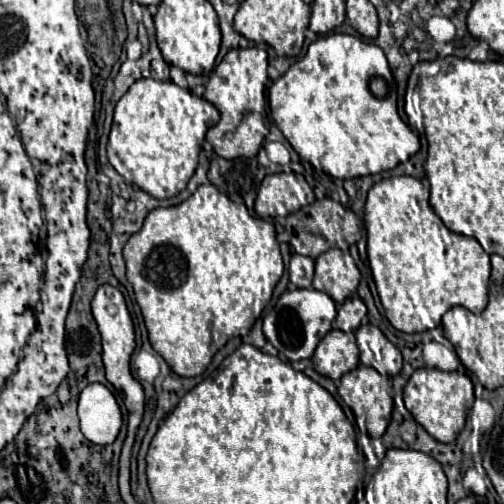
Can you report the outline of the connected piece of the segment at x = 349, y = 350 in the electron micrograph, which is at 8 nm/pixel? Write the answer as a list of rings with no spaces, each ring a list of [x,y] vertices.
[[[332,329],[318,343],[318,347],[312,355],[312,363],[320,375],[326,375],[332,381],[338,381],[344,373],[358,367],[358,363],[360,363],[358,355],[360,355],[360,351],[358,351],[354,333],[344,333],[340,329]]]

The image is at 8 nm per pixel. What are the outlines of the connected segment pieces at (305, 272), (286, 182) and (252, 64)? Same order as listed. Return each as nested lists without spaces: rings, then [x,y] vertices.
[[[294,253],[290,259],[290,265],[288,265],[288,275],[296,287],[310,289],[312,277],[314,277],[314,259]]]
[[[274,173],[264,177],[254,209],[262,219],[286,217],[314,201],[313,189],[303,175]]]
[[[248,47],[248,49],[232,49],[226,53],[226,57],[220,61],[220,65],[214,69],[210,81],[206,83],[204,99],[210,101],[220,111],[220,121],[206,133],[206,141],[212,143],[214,151],[224,159],[236,159],[236,157],[256,157],[258,149],[262,147],[268,127],[264,125],[266,117],[266,83],[268,83],[268,55],[264,49]]]

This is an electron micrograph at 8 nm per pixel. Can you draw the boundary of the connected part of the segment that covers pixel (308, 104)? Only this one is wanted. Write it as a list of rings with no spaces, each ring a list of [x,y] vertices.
[[[332,33],[314,41],[306,55],[272,83],[268,103],[276,127],[301,160],[336,179],[394,169],[420,149],[418,135],[398,115],[396,81],[384,51],[354,35]]]

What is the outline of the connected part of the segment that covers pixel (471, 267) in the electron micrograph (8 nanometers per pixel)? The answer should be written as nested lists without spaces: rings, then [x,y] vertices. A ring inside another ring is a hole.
[[[402,175],[374,183],[365,202],[364,227],[368,235],[368,263],[392,327],[404,333],[422,333],[438,327],[442,315],[454,305],[462,305],[472,313],[484,311],[488,303],[490,257],[474,237],[458,235],[444,227],[428,203],[428,189],[418,179]]]

